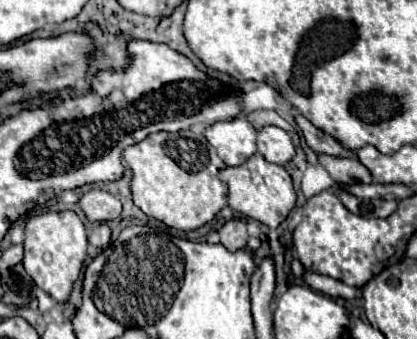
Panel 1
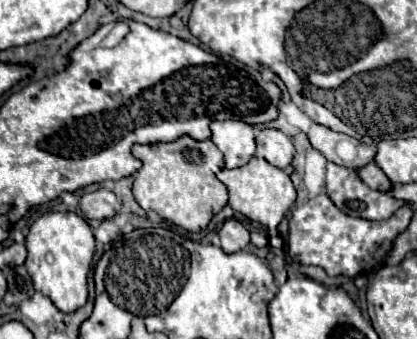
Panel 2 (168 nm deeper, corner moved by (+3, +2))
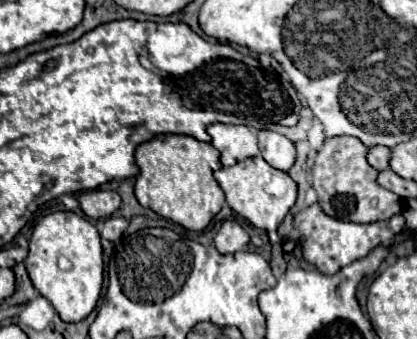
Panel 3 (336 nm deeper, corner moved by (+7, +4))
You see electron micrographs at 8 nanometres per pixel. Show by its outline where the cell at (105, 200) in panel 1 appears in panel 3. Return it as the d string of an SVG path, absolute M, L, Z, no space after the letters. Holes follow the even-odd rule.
M84 191L80 197L80 207L82 211L92 217L92 219L104 219L110 217L112 213L116 213L122 205L122 199L116 191Z

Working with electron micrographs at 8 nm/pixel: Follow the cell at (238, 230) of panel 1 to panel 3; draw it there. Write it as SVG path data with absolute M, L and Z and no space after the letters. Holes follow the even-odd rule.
M224 221L220 231L214 237L214 245L220 253L236 253L246 249L250 243L248 233L236 221Z

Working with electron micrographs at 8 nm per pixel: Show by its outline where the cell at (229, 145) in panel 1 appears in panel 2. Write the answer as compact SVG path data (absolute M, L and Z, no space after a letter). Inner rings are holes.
M212 121L210 131L210 139L222 151L228 169L246 165L256 151L254 129L244 121Z

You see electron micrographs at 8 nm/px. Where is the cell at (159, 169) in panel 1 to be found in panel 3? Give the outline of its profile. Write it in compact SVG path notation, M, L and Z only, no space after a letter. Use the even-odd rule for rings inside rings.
M160 135L142 143L136 149L136 165L140 167L140 173L134 185L136 199L140 201L142 207L150 207L160 217L166 217L190 231L202 231L224 205L224 191L220 189L220 185L212 175L214 173L212 163L216 163L218 157L220 153L214 149L214 145L196 141L194 137L188 137L188 135Z

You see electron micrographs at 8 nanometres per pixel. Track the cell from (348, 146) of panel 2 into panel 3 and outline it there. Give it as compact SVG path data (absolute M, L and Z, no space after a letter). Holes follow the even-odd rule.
M378 145L378 147L370 147L370 149L368 149L368 163L370 163L374 169L384 171L384 169L390 167L390 165L388 165L388 161L390 161L390 153L392 153L390 147L382 147L382 145Z

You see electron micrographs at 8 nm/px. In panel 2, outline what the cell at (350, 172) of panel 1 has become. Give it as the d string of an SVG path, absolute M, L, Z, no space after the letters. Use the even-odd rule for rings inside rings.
M368 163L368 165L364 165L364 167L360 167L360 169L356 169L356 173L358 173L358 177L370 187L370 189L374 189L374 191L388 191L390 187L392 187L392 183L390 183L390 179L380 171L380 167L376 167L376 163Z

